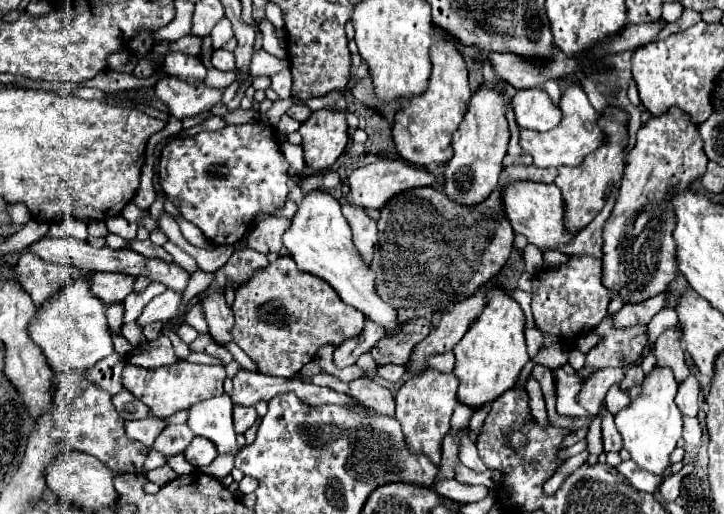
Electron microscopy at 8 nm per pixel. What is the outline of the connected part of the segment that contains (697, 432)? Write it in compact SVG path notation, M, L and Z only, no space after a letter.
M684 416L684 432L682 432L684 450L686 450L686 452L694 450L694 448L700 444L700 436L702 436L702 430L700 430L698 418L688 418L688 416Z

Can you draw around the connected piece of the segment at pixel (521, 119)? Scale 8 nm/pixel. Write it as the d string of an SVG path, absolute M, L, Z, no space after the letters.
M540 88L518 90L512 96L512 110L520 128L528 128L536 132L552 130L562 120L560 108L554 106L548 94Z

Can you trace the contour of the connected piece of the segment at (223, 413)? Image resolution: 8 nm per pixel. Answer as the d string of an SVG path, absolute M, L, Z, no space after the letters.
M228 394L194 404L190 408L186 424L196 436L214 442L220 456L238 456L240 446L236 442L236 432L232 426L232 400Z

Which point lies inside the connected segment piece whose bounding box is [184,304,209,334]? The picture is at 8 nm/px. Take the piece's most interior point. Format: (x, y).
(193, 318)

